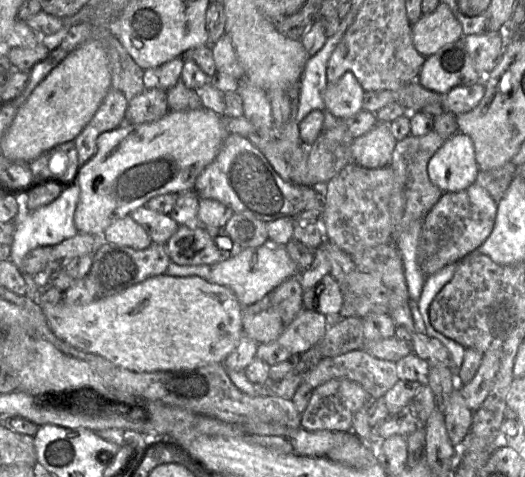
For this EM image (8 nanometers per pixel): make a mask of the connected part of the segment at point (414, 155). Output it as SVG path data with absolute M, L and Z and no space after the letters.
M431 131L424 136L408 135L397 141L392 153L389 166L394 173L394 186L389 201L389 212L392 223L392 241L397 245L400 234L405 231L409 225L424 216L441 198L443 192L429 178L428 162L434 153L446 141L435 131Z

